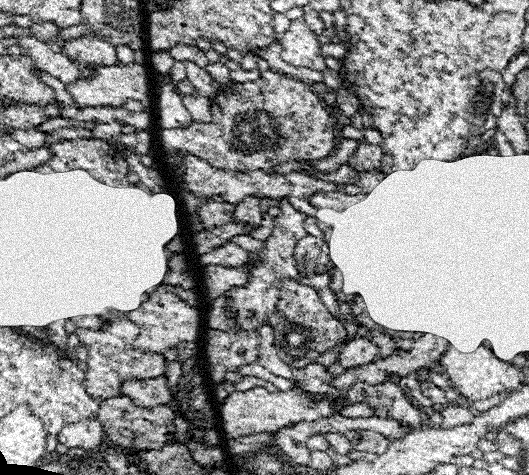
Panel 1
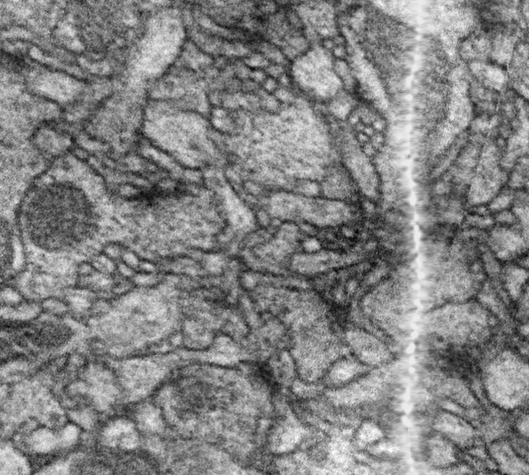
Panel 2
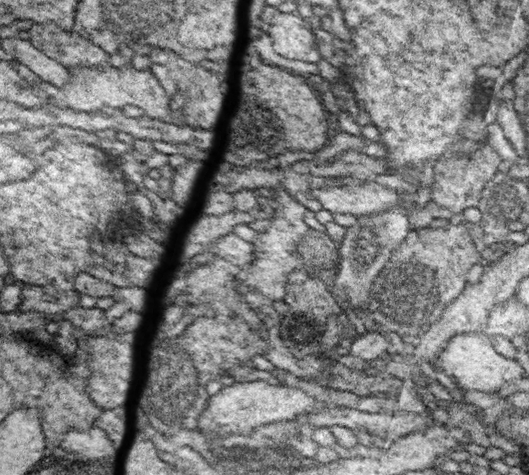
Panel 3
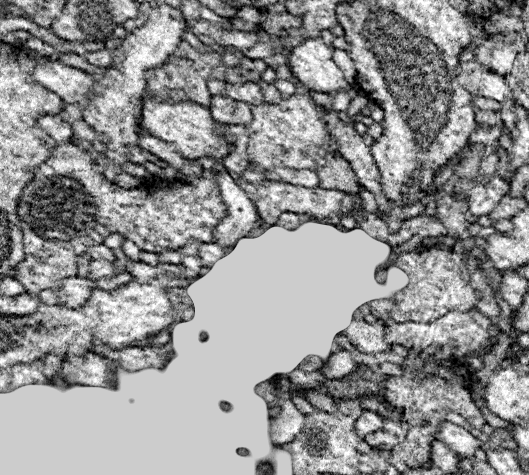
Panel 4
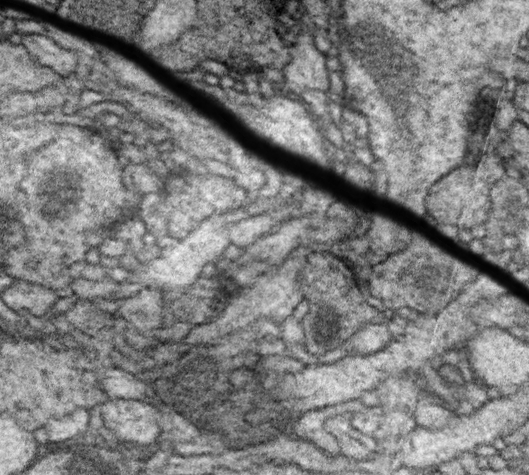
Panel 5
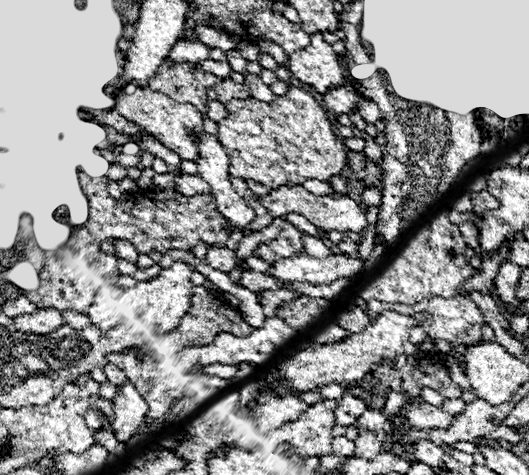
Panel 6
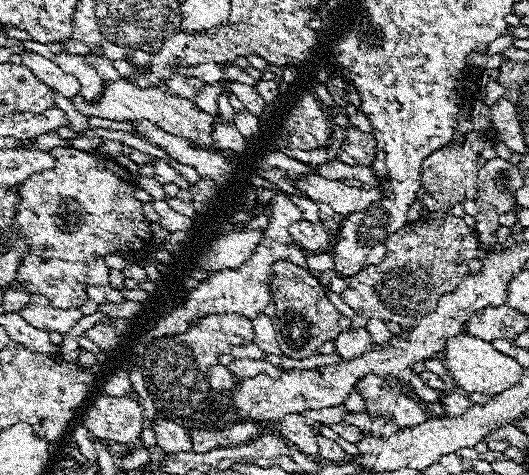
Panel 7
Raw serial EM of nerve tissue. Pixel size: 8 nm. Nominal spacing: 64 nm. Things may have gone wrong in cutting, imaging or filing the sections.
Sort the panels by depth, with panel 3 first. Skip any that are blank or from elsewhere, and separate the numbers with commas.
3, 1, 7, 5, 6, 2, 4

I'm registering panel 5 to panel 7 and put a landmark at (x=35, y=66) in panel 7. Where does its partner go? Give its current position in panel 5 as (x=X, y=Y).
(x=32, y=45)

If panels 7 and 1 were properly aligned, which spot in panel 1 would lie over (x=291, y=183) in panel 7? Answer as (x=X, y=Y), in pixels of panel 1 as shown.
(x=297, y=198)

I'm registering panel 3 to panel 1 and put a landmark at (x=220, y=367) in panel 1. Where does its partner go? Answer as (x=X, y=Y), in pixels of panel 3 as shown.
(x=217, y=357)

